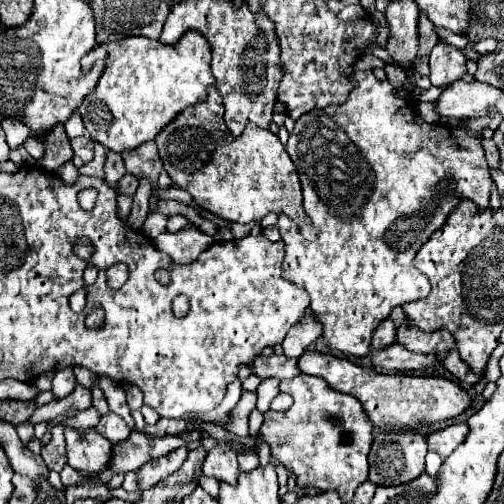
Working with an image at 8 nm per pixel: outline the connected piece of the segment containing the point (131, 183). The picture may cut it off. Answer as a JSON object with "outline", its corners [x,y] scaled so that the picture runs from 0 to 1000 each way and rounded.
{"outline":[[[250,345],[240,359],[228,371],[232,383],[244,383],[244,387],[268,387],[268,375],[272,375],[276,359],[260,345]]]}

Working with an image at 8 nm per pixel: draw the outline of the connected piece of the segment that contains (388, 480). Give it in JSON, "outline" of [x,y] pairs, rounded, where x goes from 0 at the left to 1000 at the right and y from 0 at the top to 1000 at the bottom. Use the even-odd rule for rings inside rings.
{"outline":[[[748,859],[736,899],[732,899],[732,954],[744,962],[776,966],[827,950],[843,935],[847,879],[831,859]]]}

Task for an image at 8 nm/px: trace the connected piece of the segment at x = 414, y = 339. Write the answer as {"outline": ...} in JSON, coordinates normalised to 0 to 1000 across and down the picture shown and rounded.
{"outline":[[[804,637],[796,649],[788,649],[788,681],[800,685],[812,696],[827,700],[863,700],[875,677],[887,677],[887,696],[899,692],[899,669],[887,657],[859,657],[843,661],[815,637]]]}

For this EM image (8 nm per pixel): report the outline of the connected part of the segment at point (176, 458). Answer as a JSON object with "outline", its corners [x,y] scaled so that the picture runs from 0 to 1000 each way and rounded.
{"outline":[[[363,883],[347,895],[339,895],[335,903],[327,907],[315,907],[315,911],[304,911],[296,915],[292,923],[284,923],[276,935],[272,935],[272,946],[276,946],[276,974],[288,974],[288,970],[300,970],[308,958],[315,958],[319,950],[335,946],[339,938],[347,938],[363,915],[371,911],[371,899],[375,891]]]}

